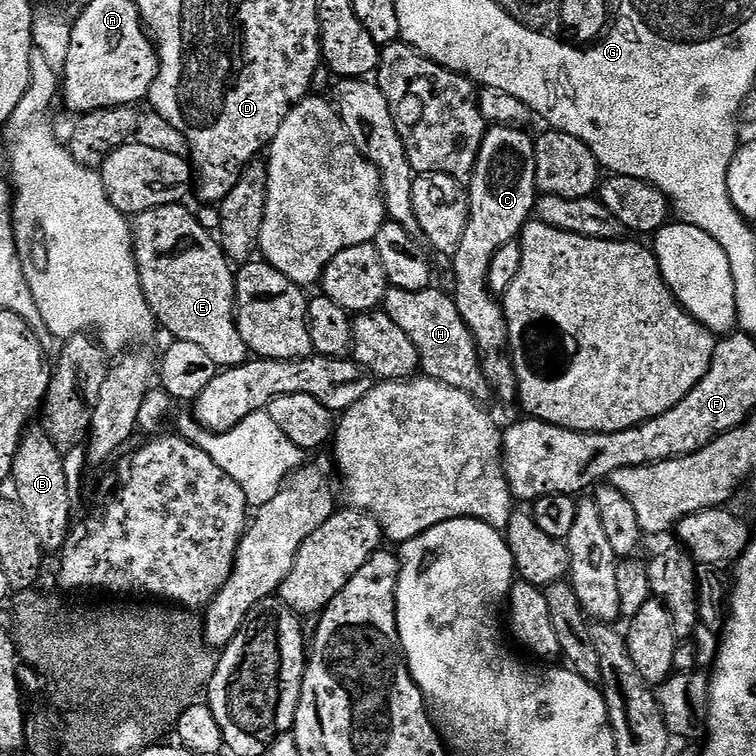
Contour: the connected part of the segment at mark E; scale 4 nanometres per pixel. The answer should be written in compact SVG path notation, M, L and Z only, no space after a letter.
M183 203L167 204L166 206L158 206L154 210L146 210L135 217L134 223L131 225L132 231L132 251L136 254L136 269L138 270L138 278L142 282L142 290L146 294L146 302L150 306L150 310L154 314L157 325L161 329L164 328L169 332L169 337L181 340L182 342L194 342L194 346L202 346L202 350L206 350L206 354L210 354L217 369L223 370L226 368L237 368L249 359L250 353L246 342L242 342L240 331L236 329L236 277L234 275L233 265L230 263L227 256L224 255L224 250L220 246L220 241L215 235L212 236L196 221L196 216L190 209L184 208Z

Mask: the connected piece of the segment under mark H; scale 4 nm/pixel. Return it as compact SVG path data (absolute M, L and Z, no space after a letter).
M436 286L417 292L389 287L382 308L394 322L398 322L398 326L402 326L402 330L406 330L406 334L410 334L410 342L414 342L418 350L420 366L427 379L441 380L446 386L454 386L481 402L489 399L490 389L484 371L480 369L480 352L449 293L447 296L439 292Z

